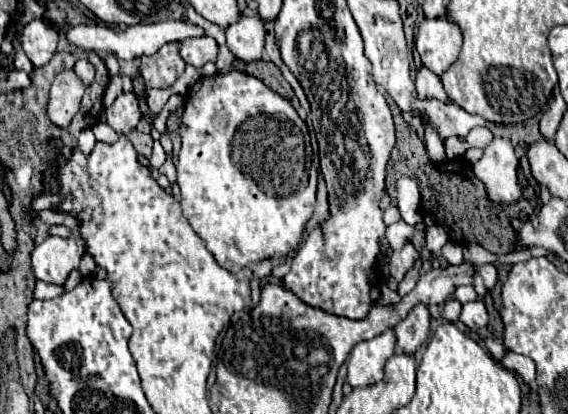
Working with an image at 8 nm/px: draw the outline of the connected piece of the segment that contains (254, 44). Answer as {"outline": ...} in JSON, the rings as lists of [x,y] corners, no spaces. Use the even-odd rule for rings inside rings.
{"outline":[[[240,18],[238,24],[226,28],[226,46],[242,62],[254,62],[262,58],[264,28],[258,18]]]}

